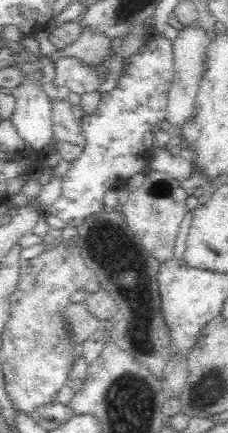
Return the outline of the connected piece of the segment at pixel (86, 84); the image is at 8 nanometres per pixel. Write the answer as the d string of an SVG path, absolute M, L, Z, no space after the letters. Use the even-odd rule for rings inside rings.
M62 57L56 61L55 67L52 82L56 87L67 88L70 92L80 95L97 91L99 84L94 72L80 60Z

